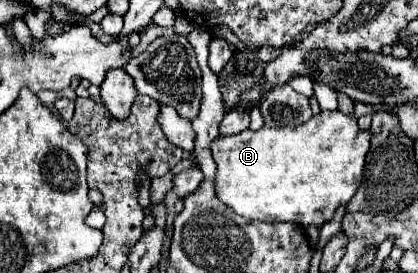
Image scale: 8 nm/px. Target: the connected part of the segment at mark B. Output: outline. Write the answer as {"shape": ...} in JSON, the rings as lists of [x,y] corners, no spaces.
{"shape":[[[321,111],[307,123],[297,127],[261,127],[259,131],[245,129],[239,135],[219,137],[213,141],[213,159],[217,163],[217,197],[237,215],[253,221],[293,221],[301,227],[321,227],[329,221],[337,207],[347,205],[361,187],[365,155],[371,145],[371,131],[361,129],[357,119],[341,111]]]}

